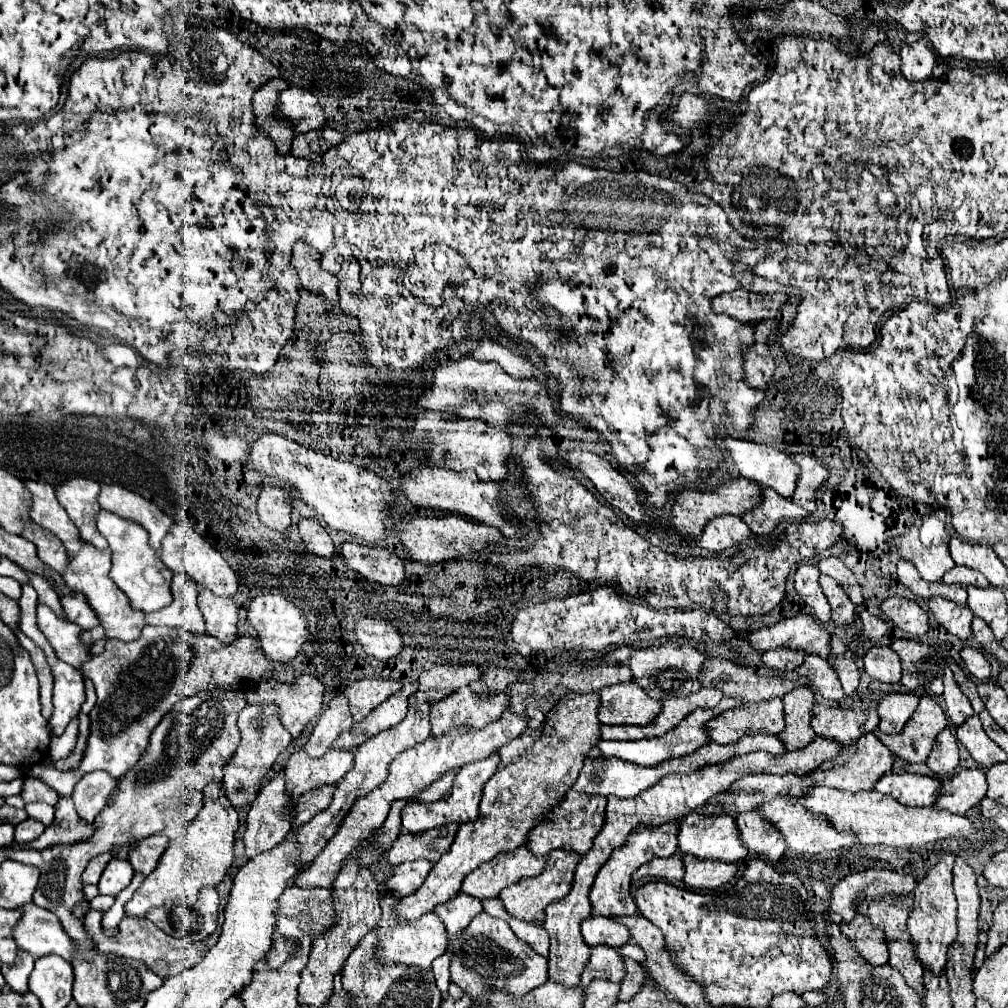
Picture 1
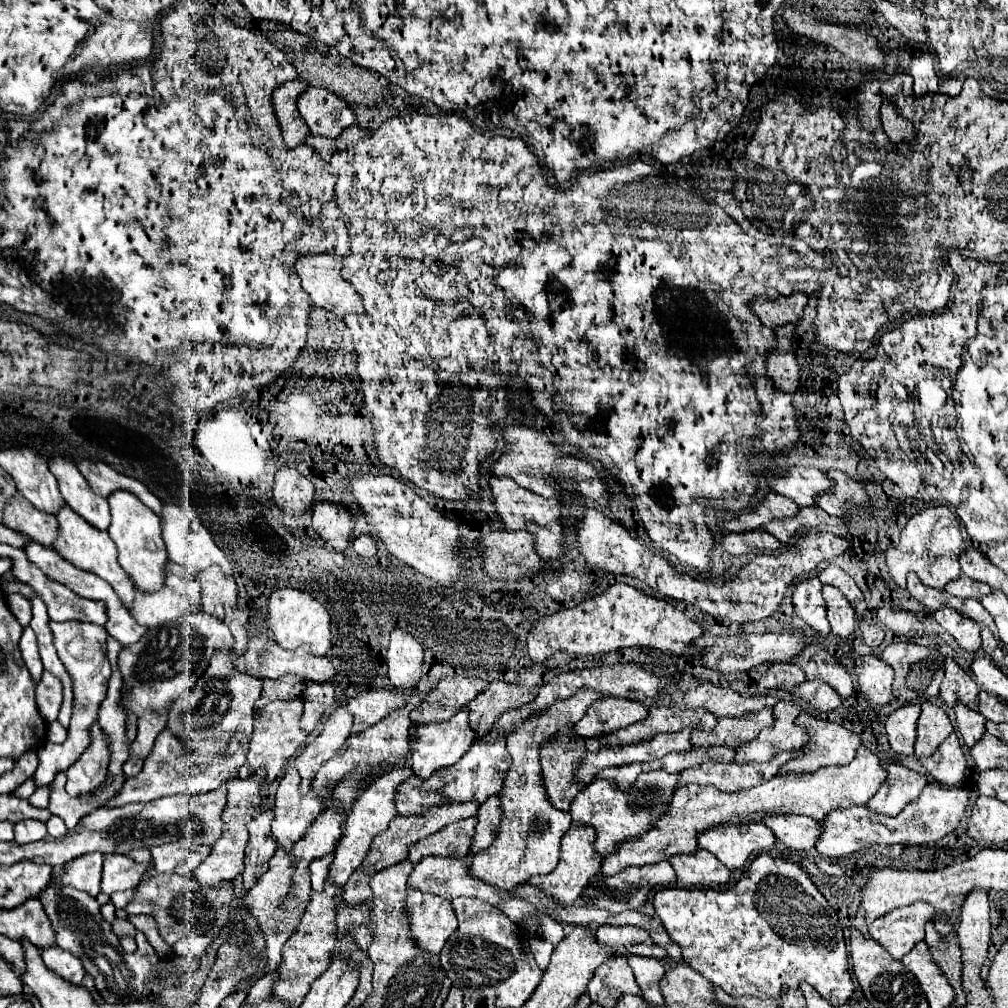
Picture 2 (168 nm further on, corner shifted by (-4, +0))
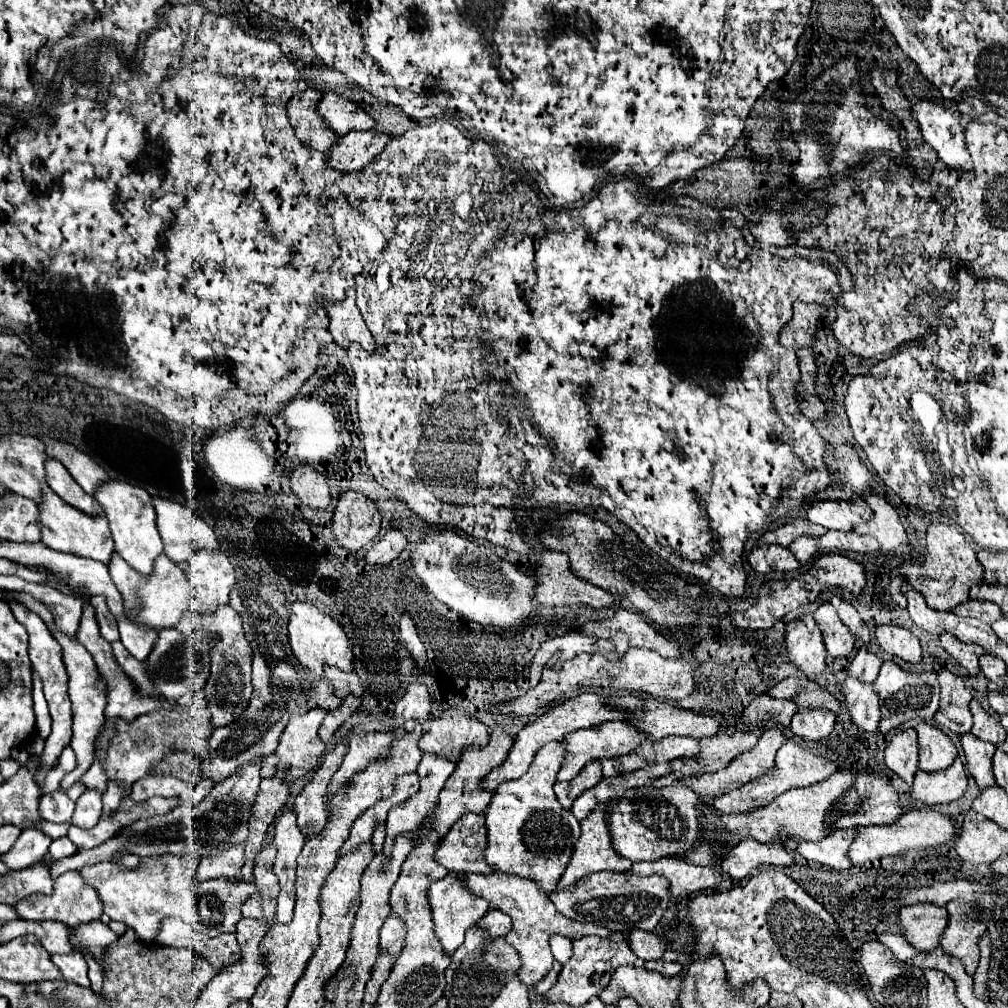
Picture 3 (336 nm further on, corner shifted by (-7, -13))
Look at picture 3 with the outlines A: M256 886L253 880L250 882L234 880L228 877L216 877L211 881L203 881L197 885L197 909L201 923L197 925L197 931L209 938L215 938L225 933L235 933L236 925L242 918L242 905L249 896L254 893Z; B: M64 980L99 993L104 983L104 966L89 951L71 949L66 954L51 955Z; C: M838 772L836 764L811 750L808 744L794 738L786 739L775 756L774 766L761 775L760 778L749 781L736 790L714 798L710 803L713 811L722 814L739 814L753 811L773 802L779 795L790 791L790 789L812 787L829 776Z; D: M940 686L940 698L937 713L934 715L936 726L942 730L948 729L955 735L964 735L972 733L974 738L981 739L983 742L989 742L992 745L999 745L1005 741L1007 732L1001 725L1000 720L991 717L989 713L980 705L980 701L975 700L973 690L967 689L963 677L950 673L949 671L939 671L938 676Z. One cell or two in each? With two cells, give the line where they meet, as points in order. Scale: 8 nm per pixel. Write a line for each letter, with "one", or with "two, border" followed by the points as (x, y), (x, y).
A: one
B: two, border (81, 951), (87, 963), (87, 976), (90, 986)
C: one
D: two, border (974, 699), (968, 703), (968, 710), (972, 716), (970, 731)

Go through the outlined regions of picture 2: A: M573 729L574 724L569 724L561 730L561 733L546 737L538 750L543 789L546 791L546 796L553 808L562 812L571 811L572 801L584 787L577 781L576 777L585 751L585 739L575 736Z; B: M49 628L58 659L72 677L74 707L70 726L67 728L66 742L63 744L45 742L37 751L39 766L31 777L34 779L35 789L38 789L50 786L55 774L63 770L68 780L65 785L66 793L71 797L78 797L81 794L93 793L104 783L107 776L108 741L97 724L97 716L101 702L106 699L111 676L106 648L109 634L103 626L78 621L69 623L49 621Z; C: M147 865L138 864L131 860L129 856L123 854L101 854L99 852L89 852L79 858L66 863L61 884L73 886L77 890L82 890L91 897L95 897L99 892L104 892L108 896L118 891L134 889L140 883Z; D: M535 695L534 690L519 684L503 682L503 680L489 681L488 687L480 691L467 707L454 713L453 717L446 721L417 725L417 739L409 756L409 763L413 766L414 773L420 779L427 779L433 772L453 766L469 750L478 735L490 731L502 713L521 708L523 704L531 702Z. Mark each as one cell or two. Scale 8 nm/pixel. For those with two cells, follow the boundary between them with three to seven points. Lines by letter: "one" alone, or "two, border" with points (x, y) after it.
A: one
B: two, border (96, 722), (94, 721), (89, 726), (89, 743), (64, 770)
C: two, border (104, 855), (100, 874), (101, 890)
D: two, border (467, 707), (469, 725), (478, 734)

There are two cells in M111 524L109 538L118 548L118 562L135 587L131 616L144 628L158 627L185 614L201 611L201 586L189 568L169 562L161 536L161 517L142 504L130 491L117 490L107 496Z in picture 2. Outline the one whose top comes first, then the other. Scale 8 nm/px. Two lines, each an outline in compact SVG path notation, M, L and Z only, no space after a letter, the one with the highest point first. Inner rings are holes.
M117 490L107 496L111 524L109 538L118 548L118 562L125 574L131 578L135 589L144 593L162 591L166 581L168 565L167 551L161 536L161 517L142 504L130 491Z
M168 562L166 569L166 581L162 591L144 593L135 589L135 600L131 616L144 628L158 627L164 622L171 622L185 614L201 611L201 586L197 575L191 573L189 568Z

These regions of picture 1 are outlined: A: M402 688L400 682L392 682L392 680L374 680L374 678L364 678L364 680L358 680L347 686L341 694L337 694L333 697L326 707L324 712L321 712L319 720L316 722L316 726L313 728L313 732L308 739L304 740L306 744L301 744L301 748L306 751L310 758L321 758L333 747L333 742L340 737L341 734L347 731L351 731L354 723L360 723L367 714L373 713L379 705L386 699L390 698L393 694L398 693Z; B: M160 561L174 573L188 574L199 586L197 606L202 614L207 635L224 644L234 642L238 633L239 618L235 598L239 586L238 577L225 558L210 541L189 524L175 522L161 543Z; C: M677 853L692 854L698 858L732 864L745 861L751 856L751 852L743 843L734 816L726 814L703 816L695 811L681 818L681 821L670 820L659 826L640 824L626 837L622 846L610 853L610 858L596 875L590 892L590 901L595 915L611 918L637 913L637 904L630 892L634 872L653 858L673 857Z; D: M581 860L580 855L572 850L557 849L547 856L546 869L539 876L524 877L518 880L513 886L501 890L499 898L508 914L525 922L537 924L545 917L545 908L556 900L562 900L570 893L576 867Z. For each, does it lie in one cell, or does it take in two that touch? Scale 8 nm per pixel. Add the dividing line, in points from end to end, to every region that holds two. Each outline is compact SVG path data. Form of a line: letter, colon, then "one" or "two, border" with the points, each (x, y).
A: two, border (343, 693), (348, 702), (351, 718), (355, 722)
B: two, border (200, 588), (202, 586), (207, 587), (217, 595), (232, 596), (234, 598)
C: two, border (680, 821), (677, 833), (677, 848), (680, 852)
D: one

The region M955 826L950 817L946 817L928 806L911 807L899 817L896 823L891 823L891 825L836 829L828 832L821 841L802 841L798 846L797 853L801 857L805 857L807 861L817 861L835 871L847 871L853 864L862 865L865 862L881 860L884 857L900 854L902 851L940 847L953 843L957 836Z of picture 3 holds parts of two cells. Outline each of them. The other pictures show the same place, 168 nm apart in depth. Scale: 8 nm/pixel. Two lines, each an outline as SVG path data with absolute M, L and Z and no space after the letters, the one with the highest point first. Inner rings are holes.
M928 806L911 807L899 817L896 823L891 823L891 825L861 827L849 850L850 862L862 865L865 862L881 860L906 850L940 847L953 843L957 836L955 826L950 817L946 817Z
M853 826L831 830L821 841L802 841L797 853L807 861L817 861L835 871L847 871L854 864L850 862L849 850L860 828Z

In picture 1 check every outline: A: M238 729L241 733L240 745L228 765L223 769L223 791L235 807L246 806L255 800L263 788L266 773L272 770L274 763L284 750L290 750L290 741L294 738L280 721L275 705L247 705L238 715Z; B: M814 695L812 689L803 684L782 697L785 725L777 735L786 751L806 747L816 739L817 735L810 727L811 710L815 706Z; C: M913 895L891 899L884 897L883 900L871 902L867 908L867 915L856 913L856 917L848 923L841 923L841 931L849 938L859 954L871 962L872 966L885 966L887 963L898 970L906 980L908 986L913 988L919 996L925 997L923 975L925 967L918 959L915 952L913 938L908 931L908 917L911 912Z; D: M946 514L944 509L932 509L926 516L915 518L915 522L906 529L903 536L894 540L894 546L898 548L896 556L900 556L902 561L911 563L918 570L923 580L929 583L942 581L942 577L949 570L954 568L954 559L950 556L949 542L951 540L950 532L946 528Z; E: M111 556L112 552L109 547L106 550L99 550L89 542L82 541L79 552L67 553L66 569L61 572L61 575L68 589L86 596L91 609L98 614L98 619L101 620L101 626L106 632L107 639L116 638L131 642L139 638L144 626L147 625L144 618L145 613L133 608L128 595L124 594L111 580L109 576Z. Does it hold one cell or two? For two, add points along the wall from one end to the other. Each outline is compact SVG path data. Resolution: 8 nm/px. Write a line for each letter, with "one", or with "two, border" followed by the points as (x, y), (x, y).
A: one
B: one
C: two, border (867, 914), (872, 924), (884, 935), (888, 951), (888, 962)
D: one
E: one

